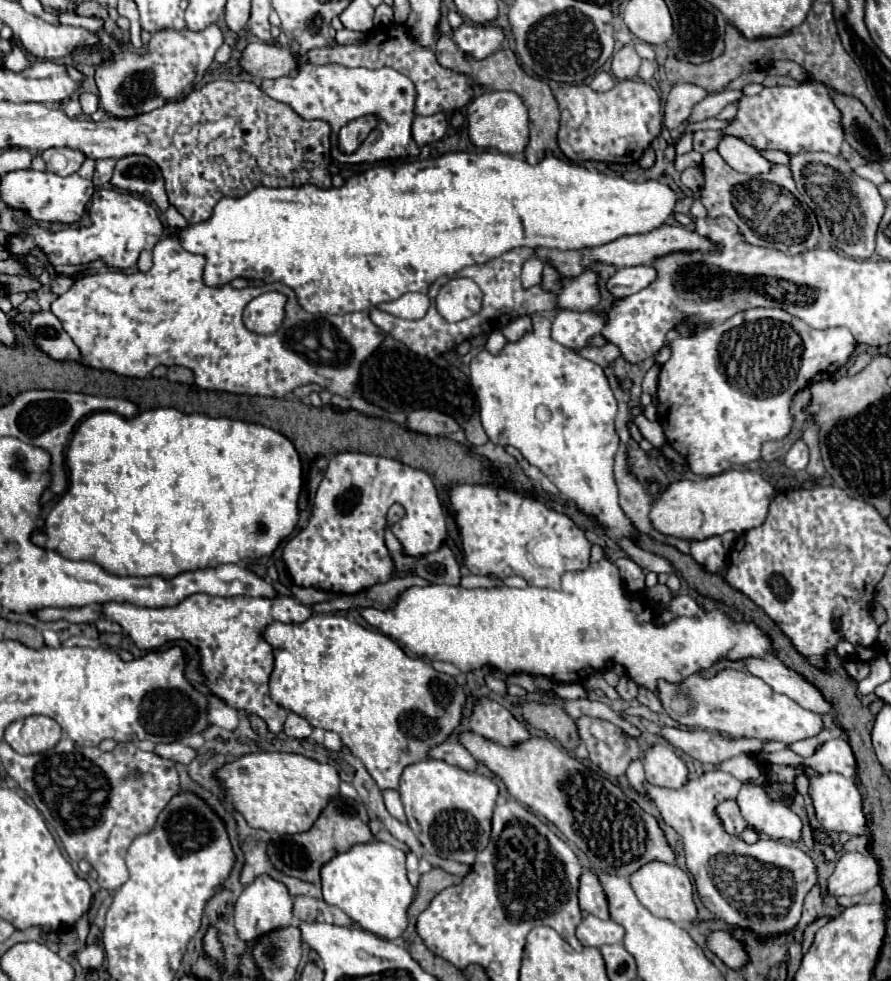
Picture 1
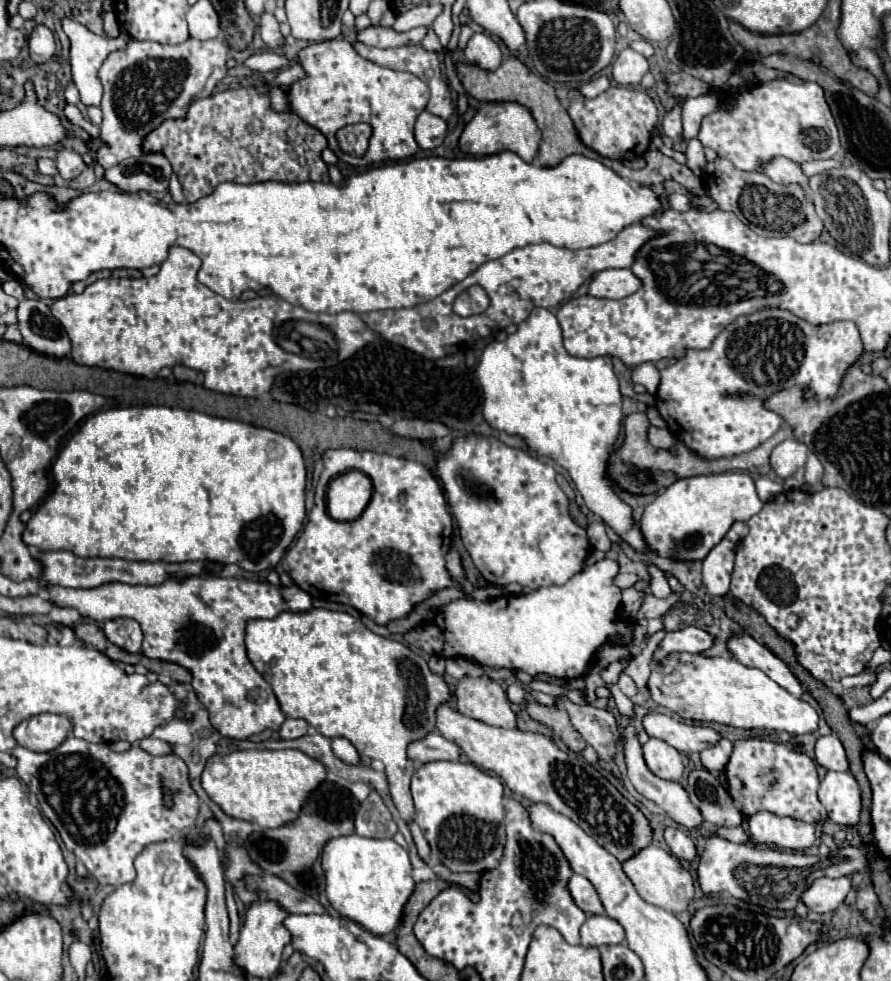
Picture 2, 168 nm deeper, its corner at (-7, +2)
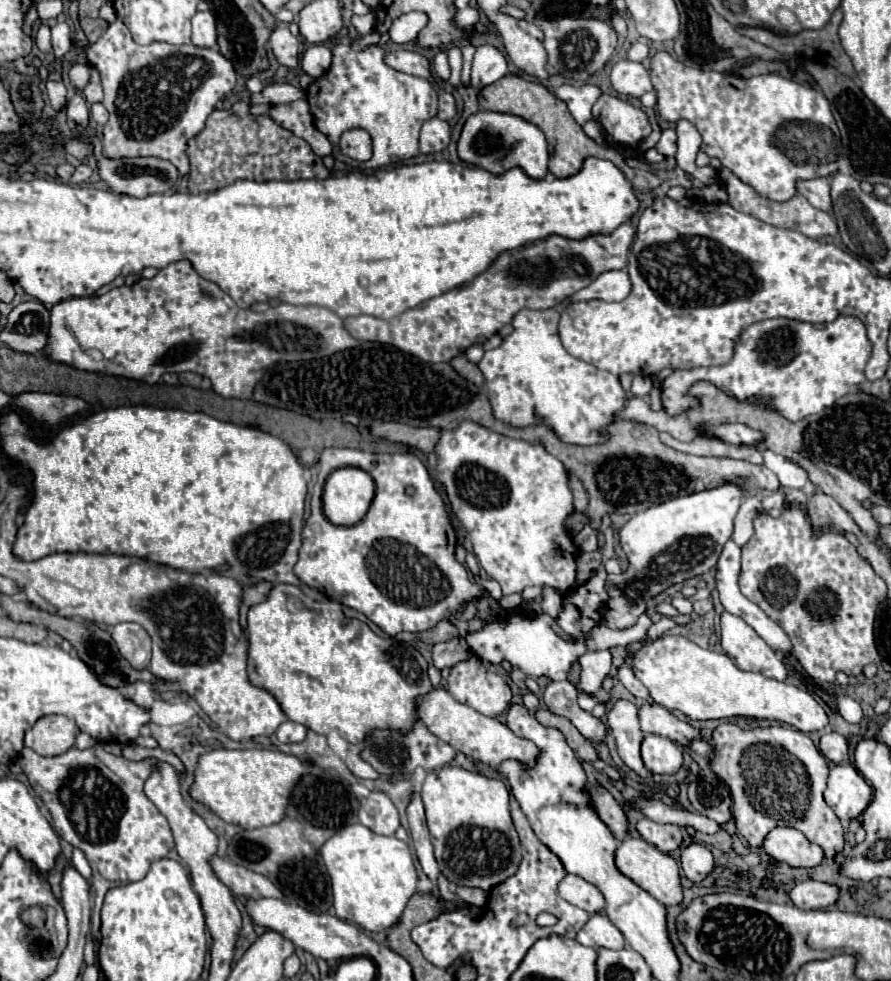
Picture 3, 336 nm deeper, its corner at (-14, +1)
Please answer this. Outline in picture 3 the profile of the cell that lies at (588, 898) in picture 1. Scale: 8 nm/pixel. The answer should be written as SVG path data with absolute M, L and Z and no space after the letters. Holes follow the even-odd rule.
M566 874L558 884L558 892L566 902L586 910L588 914L596 914L596 912L604 910L602 892L596 886L592 886L590 882L582 880L580 876Z

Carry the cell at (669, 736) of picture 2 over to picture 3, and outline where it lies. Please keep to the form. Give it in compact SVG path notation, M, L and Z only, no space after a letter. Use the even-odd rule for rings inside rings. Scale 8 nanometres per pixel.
M644 702L638 708L638 718L642 732L666 736L676 744L688 744L692 738L700 738L700 732L694 726L682 722L678 716L658 704Z

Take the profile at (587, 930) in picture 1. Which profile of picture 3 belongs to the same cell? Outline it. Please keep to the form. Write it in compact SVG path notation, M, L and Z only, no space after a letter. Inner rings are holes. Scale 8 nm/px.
M594 914L584 924L584 928L576 934L576 940L580 944L592 946L592 948L610 948L610 950L622 950L624 948L624 936L608 920L606 914Z

